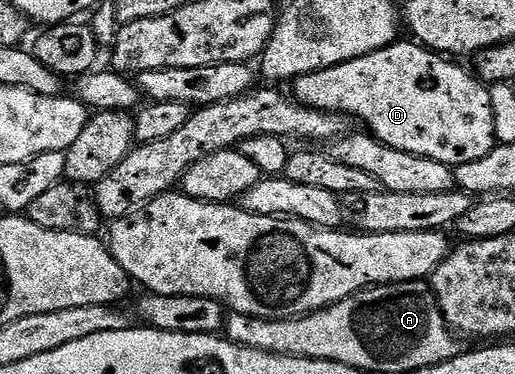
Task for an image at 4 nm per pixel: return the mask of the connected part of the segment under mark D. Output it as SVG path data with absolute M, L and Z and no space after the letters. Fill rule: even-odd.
M394 42L363 58L297 77L291 84L296 103L313 108L316 112L332 112L342 118L354 116L362 120L369 127L366 129L387 146L450 166L475 162L497 147L489 88L470 69L469 73L467 69L460 68L457 65L460 63L423 48L416 42L401 43Z

